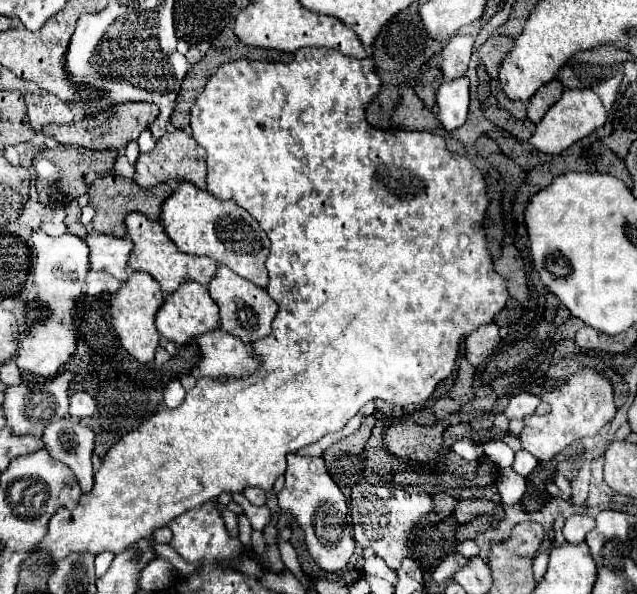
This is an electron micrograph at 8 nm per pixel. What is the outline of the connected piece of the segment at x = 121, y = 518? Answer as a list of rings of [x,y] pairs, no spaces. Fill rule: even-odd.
[[[306,47],[306,49],[300,49],[300,51],[294,53],[294,59],[292,59],[290,63],[266,63],[266,61],[246,61],[246,59],[232,61],[232,63],[222,65],[222,67],[210,77],[210,81],[206,83],[202,95],[196,99],[196,105],[192,107],[192,121],[190,121],[192,137],[194,137],[194,139],[206,149],[206,163],[208,163],[208,177],[206,177],[206,183],[208,183],[208,191],[210,191],[212,195],[216,195],[218,199],[234,199],[234,201],[236,201],[240,207],[244,207],[244,209],[246,209],[256,221],[260,221],[260,227],[266,229],[266,233],[268,233],[268,237],[270,237],[270,241],[272,241],[270,257],[268,257],[268,261],[266,261],[266,269],[268,269],[268,273],[270,273],[268,293],[270,293],[270,295],[274,297],[274,301],[278,303],[278,313],[276,313],[274,323],[272,323],[272,333],[270,333],[268,337],[264,337],[264,339],[260,339],[260,341],[254,343],[254,349],[256,349],[256,353],[258,353],[260,359],[262,359],[262,365],[260,365],[260,369],[256,371],[256,375],[246,377],[246,379],[232,379],[232,381],[226,381],[226,383],[218,383],[218,381],[212,381],[212,379],[200,379],[200,381],[194,385],[194,389],[190,389],[190,391],[186,393],[186,399],[184,399],[184,403],[182,403],[180,407],[176,407],[176,409],[162,409],[162,411],[154,413],[146,423],[142,423],[138,429],[126,433],[118,443],[114,443],[114,445],[110,447],[110,451],[102,457],[102,465],[100,465],[100,469],[98,469],[96,475],[94,475],[94,487],[92,487],[92,491],[80,495],[78,507],[74,507],[74,509],[60,507],[60,509],[52,515],[44,539],[32,549],[32,555],[36,555],[36,553],[46,553],[46,555],[50,555],[52,571],[56,569],[56,563],[58,563],[60,559],[64,559],[64,557],[68,557],[68,555],[72,555],[72,553],[78,553],[78,555],[92,553],[92,555],[96,557],[96,555],[100,555],[100,553],[104,553],[104,551],[110,551],[110,553],[118,555],[118,553],[126,551],[130,545],[134,545],[136,541],[150,537],[152,531],[154,531],[156,527],[166,525],[168,521],[172,521],[174,517],[182,515],[184,511],[194,509],[196,505],[202,505],[202,503],[206,503],[206,501],[210,501],[210,499],[216,499],[220,493],[242,493],[244,487],[260,487],[260,489],[266,491],[267,501],[265,505],[273,514],[271,521],[264,528],[263,534],[267,545],[275,544],[275,537],[279,532],[276,524],[280,516],[280,509],[278,506],[277,495],[272,489],[274,489],[274,481],[286,471],[286,455],[288,455],[288,453],[296,453],[300,447],[310,445],[310,443],[318,441],[320,437],[324,437],[324,435],[328,435],[328,433],[340,431],[340,429],[342,429],[342,427],[344,427],[344,425],[346,425],[346,423],[348,423],[348,421],[360,411],[360,407],[362,407],[364,403],[372,401],[372,399],[384,399],[384,401],[390,401],[390,403],[400,405],[400,407],[404,407],[404,405],[422,405],[422,403],[432,395],[434,387],[436,387],[440,381],[444,381],[446,377],[450,377],[450,373],[454,371],[454,365],[456,365],[454,361],[456,361],[456,355],[458,355],[460,339],[464,339],[466,335],[470,335],[472,331],[476,331],[480,325],[492,323],[494,315],[506,305],[506,301],[508,301],[506,281],[504,281],[504,279],[492,269],[492,257],[490,257],[490,253],[488,253],[488,249],[486,249],[486,237],[484,237],[484,233],[482,233],[482,219],[484,219],[484,213],[486,213],[486,207],[488,207],[486,181],[484,181],[482,171],[476,169],[476,167],[474,167],[468,159],[464,159],[462,155],[454,155],[454,153],[450,153],[450,151],[446,149],[444,139],[442,139],[440,135],[426,133],[426,131],[376,129],[376,127],[368,125],[368,121],[366,121],[366,117],[364,117],[364,109],[366,109],[366,103],[378,93],[378,89],[380,89],[380,79],[378,79],[378,75],[374,73],[374,65],[372,65],[372,59],[370,59],[370,57],[366,57],[366,59],[354,59],[354,57],[346,57],[346,55],[342,55],[342,53],[336,51],[336,49],[324,49],[324,47]]]

